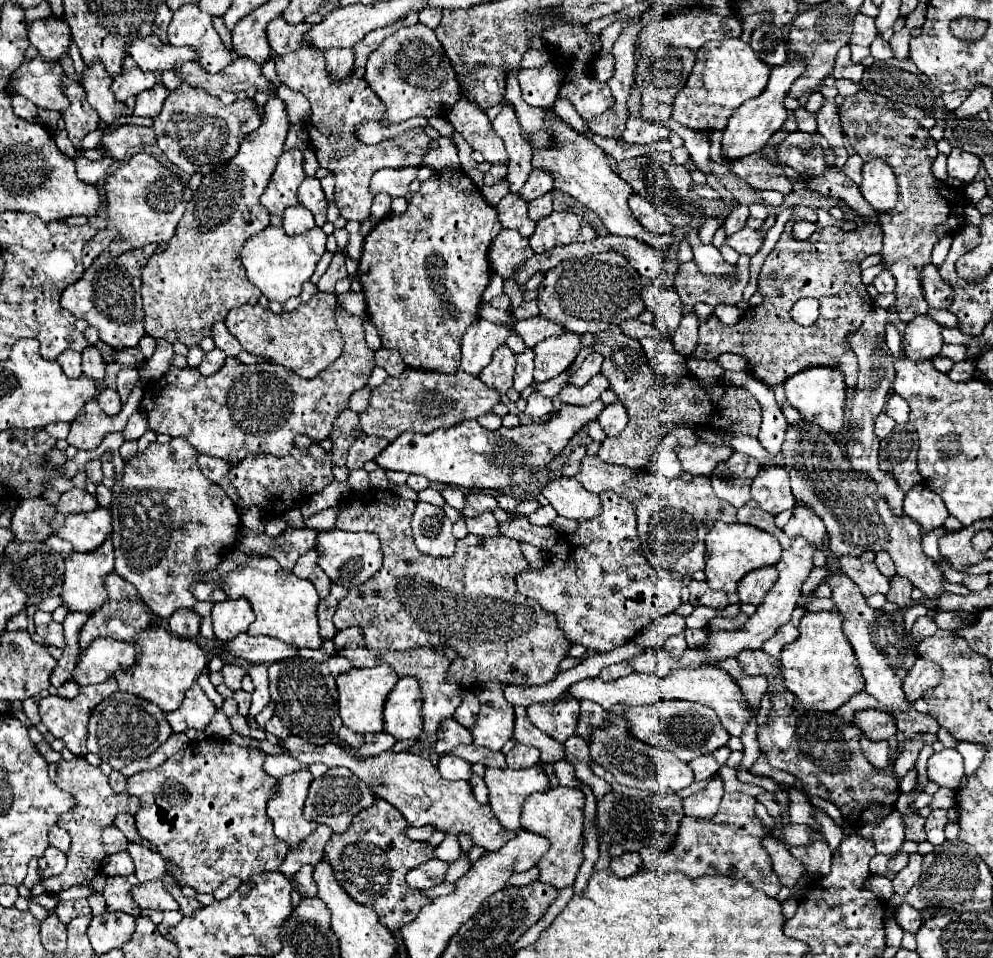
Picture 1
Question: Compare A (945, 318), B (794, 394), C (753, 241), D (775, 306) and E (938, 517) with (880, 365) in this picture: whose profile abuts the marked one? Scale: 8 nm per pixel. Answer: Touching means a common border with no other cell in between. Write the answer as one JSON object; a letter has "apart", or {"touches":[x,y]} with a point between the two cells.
{"A":"apart","B":{"touches":[844,421]},"C":"apart","D":{"touches":[852,350]},"E":{"touches":[903,504]}}

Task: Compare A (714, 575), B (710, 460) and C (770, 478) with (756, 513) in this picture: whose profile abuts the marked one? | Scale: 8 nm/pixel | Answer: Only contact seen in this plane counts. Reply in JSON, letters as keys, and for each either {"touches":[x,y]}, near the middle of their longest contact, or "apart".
{"A":{"touches":[764,531]},"B":"apart","C":{"touches":[762,508]}}

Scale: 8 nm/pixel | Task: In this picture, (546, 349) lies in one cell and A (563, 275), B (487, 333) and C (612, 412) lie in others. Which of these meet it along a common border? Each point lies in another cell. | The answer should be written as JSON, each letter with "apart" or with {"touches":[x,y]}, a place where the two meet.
{"A":{"touches":[574,331]},"B":"apart","C":"apart"}

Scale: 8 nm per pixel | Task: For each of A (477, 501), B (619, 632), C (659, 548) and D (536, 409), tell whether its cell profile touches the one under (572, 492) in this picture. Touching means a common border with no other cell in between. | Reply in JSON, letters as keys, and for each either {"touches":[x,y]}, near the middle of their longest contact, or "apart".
{"A":"apart","B":{"touches":[597,515]},"C":{"touches":[584,487]},"D":"apart"}

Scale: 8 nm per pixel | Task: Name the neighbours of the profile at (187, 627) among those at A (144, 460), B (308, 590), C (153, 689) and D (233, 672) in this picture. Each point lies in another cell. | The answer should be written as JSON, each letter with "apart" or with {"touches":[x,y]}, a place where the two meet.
{"A":{"touches":[176,610]},"B":"apart","C":{"touches":[177,635]},"D":"apart"}

